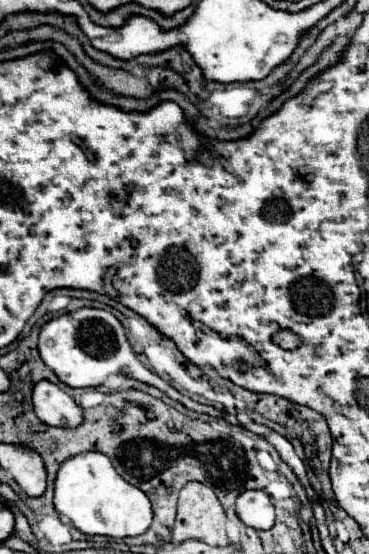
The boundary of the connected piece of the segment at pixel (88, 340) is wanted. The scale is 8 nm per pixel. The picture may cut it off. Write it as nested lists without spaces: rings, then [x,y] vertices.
[[[82,307],[74,313],[66,313],[60,315],[52,321],[48,321],[42,329],[40,329],[40,339],[38,339],[38,351],[42,361],[58,375],[58,379],[62,383],[66,383],[68,387],[98,387],[106,381],[108,375],[120,373],[138,381],[144,381],[148,385],[158,387],[162,393],[166,393],[172,401],[182,403],[186,409],[198,411],[198,413],[208,413],[214,417],[224,417],[224,411],[218,411],[210,405],[202,405],[186,395],[182,395],[180,391],[176,391],[174,387],[170,387],[164,379],[160,379],[156,373],[152,373],[150,369],[146,369],[138,357],[134,355],[124,327],[122,323],[104,309],[92,309],[92,307]]]

